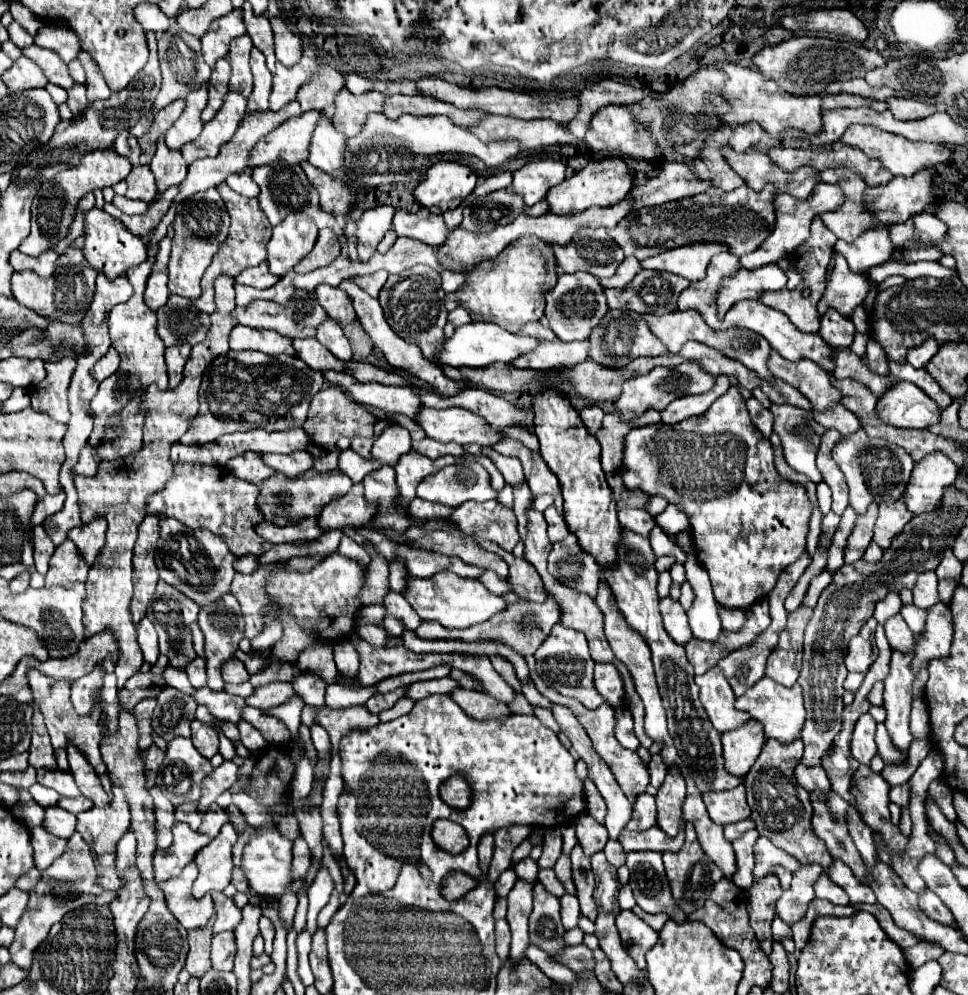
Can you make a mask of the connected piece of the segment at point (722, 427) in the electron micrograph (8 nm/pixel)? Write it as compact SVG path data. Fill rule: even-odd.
M733 386L711 404L709 416L692 416L673 426L659 422L631 428L623 444L621 472L627 490L661 496L687 514L695 554L709 572L715 600L725 608L747 610L751 604L763 600L763 596L775 588L779 574L805 552L809 520L815 510L813 502L809 500L805 486L789 482L777 474L771 442L753 426L745 400Z

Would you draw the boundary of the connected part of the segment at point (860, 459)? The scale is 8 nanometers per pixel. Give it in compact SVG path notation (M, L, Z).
M863 430L841 438L841 442L833 448L833 460L845 474L849 486L849 504L857 514L867 512L871 504L889 504L901 500L915 466L915 462L907 452L903 452L903 448L887 444L887 440L869 438Z

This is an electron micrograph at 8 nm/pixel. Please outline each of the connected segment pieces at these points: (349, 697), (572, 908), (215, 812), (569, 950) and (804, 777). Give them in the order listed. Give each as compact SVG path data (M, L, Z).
M333 684L327 686L327 694L325 694L325 706L327 708L349 708L349 706L361 706L367 702L369 696L373 696L375 690L367 688L367 690L349 690L341 684Z
M565 894L559 898L561 900L561 922L565 926L565 930L571 930L571 928L577 928L577 922L579 922L579 902L573 894Z
M213 804L213 806L203 814L203 824L201 824L199 832L209 834L211 838L215 838L215 834L221 830L221 826L223 826L225 822L227 822L227 812L225 812L221 806Z
M567 946L561 954L555 956L557 962L565 964L567 968L571 968L575 974L585 974L585 972L595 972L595 960L593 960L593 952L585 946Z
M799 764L795 768L795 776L797 776L797 782L809 790L809 792L827 792L831 786L829 786L829 778L825 774L825 770L819 766L819 768L807 768L803 764Z

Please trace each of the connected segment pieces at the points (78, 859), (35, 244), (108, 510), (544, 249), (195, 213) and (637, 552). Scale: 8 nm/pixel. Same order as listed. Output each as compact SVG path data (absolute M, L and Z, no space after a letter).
M75 832L69 838L67 852L59 860L55 860L55 864L51 864L51 868L43 870L41 882L29 894L31 894L29 906L27 906L25 914L21 916L19 926L15 928L15 940L9 947L11 961L19 968L27 968L27 970L31 968L31 960L33 960L37 946L47 938L51 926L55 922L59 922L69 910L75 910L75 908L91 904L91 902L109 904L117 896L115 890L107 890L97 884L97 864L95 864L93 852L89 848L89 842L83 840L83 836L79 832Z
M113 148L93 150L93 152L87 152L77 166L73 166L65 172L59 172L53 180L45 182L31 206L31 234L23 240L19 250L27 256L39 256L45 250L51 250L59 240L63 240L67 236L69 226L75 216L77 202L89 192L101 190L105 186L115 186L129 174L129 170L131 170L129 160L123 156L117 156Z
M219 276L215 280L215 304L217 310L211 314L211 330L207 338L193 346L191 358L185 364L185 374L181 384L175 390L161 392L155 386L145 388L141 396L141 408L145 410L145 426L143 426L143 444L137 452L131 456L119 458L119 460L101 460L95 476L75 476L75 488L79 494L81 504L81 520L107 520L107 542L103 546L103 552L99 560L89 570L89 576L85 580L87 598L83 602L83 624L87 638L101 632L101 630L113 630L119 640L119 662L115 666L117 674L117 688L123 688L127 678L131 678L135 672L139 672L143 664L143 654L137 644L135 626L131 622L131 596L133 596L133 546L137 542L139 524L147 516L147 498L163 488L167 480L173 476L173 462L169 458L169 448L175 444L189 428L191 420L199 412L199 386L203 372L221 354L229 352L229 332L235 326L235 320L231 318L231 310L235 308L235 290L233 290L233 278Z
M523 236L511 242L496 258L479 264L467 274L457 300L469 310L473 322L495 322L511 332L519 332L523 324L537 322L543 316L545 292L555 286L555 256L549 244L535 236Z
M217 188L197 192L195 196L177 204L173 228L175 236L169 258L169 292L185 296L189 300L197 300L201 296L201 276L211 264L215 252L219 250L219 244L223 244L223 240L227 238L229 228L229 214Z
M623 532L623 544L619 544L619 566L605 572L605 580L609 582L615 602L623 612L627 624L639 632L651 648L653 666L657 674L659 692L663 698L663 706L667 710L669 734L675 740L679 750L679 758L691 770L695 784L701 792L709 790L731 790L739 786L743 780L725 772L723 756L721 756L721 736L707 720L707 714L699 702L699 686L693 680L693 668L687 662L687 656L681 646L677 646L665 632L661 614L659 614L659 596L657 596L657 572L655 572L655 554L647 538L635 536L633 532Z

